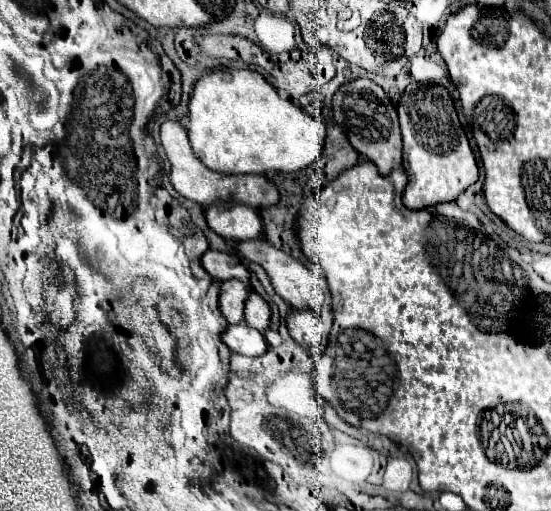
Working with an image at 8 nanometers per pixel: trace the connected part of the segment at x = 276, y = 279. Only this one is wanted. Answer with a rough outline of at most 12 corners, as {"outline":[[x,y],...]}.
{"outline":[[265,238],[237,252],[263,266],[291,308],[319,310],[323,292],[313,272]]}

